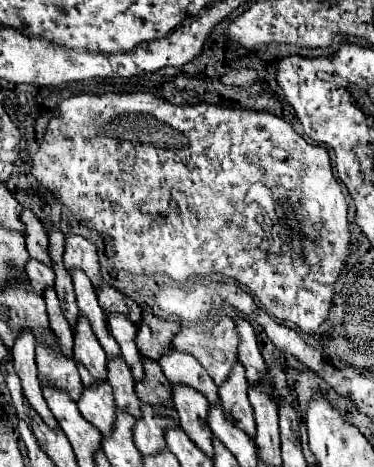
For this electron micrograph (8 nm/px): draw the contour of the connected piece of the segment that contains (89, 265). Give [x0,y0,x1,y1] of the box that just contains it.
[63,236,101,288]

